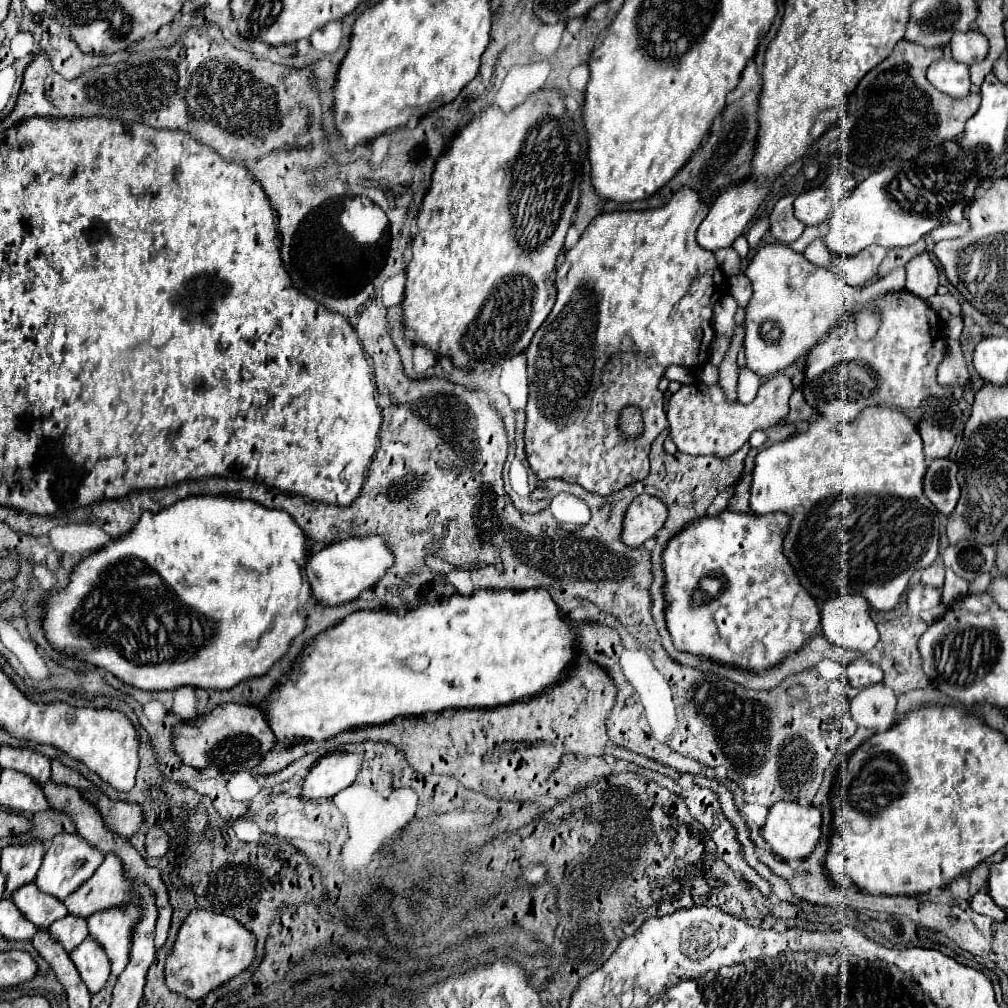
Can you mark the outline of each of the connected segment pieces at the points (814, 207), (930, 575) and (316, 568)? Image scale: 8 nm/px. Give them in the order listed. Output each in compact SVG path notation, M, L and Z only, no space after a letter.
M816 188L796 198L794 214L804 226L814 226L814 224L822 224L824 220L828 220L834 206L836 206L836 200L832 200L826 190Z
M934 564L934 566L930 566L930 568L926 568L924 572L922 572L922 578L920 578L926 586L936 586L938 590L942 588L942 584L944 584L944 568L942 566L938 566L938 564Z
M370 534L362 538L348 538L342 542L334 542L326 550L312 554L308 558L306 576L318 602L326 606L338 606L352 602L364 590L372 590L392 566L394 566L394 554L386 538L380 534Z

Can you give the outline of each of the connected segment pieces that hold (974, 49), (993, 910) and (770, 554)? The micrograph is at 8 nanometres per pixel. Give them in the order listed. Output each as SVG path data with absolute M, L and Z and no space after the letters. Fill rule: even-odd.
M970 30L966 34L954 34L950 40L950 54L956 62L964 62L966 66L974 66L986 60L988 56L988 40L984 34Z
M980 890L978 894L974 894L974 896L970 898L970 906L972 906L974 912L984 914L984 916L990 916L992 920L998 920L998 922L1006 920L1004 910L1000 910L1000 908L994 904L994 900L990 898L990 894L984 892L984 890Z
M724 510L714 516L692 520L668 542L662 554L664 616L676 650L690 652L724 666L762 674L782 664L788 656L800 652L804 642L820 632L820 608L814 598L800 586L792 566L784 556L784 538L788 534L788 526L790 518L782 512L756 516ZM706 576L722 578L722 588L716 598L698 602L700 580Z

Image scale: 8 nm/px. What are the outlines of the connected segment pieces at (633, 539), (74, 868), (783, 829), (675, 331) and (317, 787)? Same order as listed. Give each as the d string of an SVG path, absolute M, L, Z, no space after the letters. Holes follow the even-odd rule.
M642 494L626 510L622 522L622 542L628 548L640 548L664 526L664 520L666 506L658 498Z
M56 834L52 838L50 848L44 854L42 866L36 876L36 886L46 894L56 896L58 900L64 900L82 882L86 882L102 862L104 862L104 854L100 854L100 850L96 850L94 846L84 842L84 838L80 838L78 834Z
M776 802L766 818L766 826L762 828L764 840L770 844L772 852L784 860L804 860L816 848L822 832L820 832L822 814L814 806L800 806L796 802Z
M684 186L666 206L596 216L582 232L578 244L566 252L564 266L556 270L554 280L558 290L556 304L526 348L530 388L526 404L526 458L540 480L560 478L580 484L592 494L608 496L648 476L650 444L668 426L664 402L660 402L660 414L652 406L652 392L656 392L660 382L654 380L654 370L666 370L672 364L696 368L708 358L710 342L714 340L710 328L712 308L724 296L724 290L728 290L728 282L714 254L700 248L694 238L708 210L708 204ZM590 402L596 406L592 418L588 418ZM624 406L648 406L644 410L644 434L638 440L626 440L622 436L608 438L608 426L604 430L588 430L588 420L596 422L596 414L616 416L618 420L618 412Z
M338 752L324 756L306 776L302 794L308 800L332 798L336 792L348 788L360 774L364 756L354 752Z

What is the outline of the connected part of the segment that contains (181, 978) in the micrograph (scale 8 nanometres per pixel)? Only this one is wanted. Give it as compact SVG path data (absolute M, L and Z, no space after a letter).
M208 910L192 912L182 924L172 954L166 962L166 986L194 1002L204 1000L210 992L228 984L232 978L248 970L256 956L256 936L234 918Z

